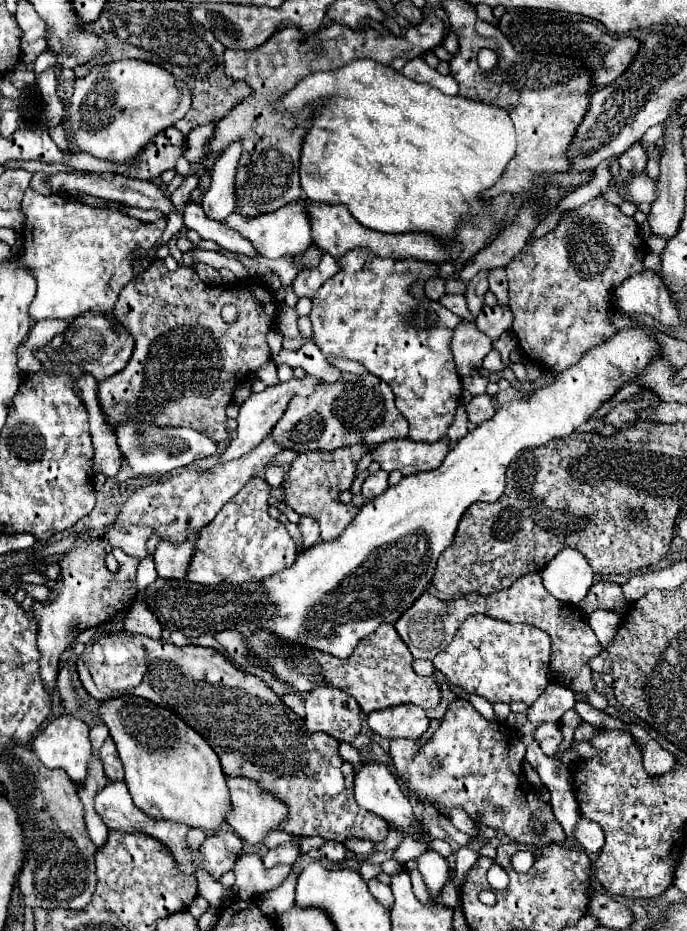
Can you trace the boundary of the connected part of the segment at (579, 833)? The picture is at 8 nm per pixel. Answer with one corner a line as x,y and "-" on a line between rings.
581,818
575,828
575,836
587,852
599,852
603,846
603,830
591,820

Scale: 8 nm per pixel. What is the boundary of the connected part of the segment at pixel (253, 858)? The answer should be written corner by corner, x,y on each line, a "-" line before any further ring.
243,854
233,866
233,874
237,878
233,892
239,900
251,900
261,892
281,886
289,872
289,866
275,866
267,870
257,854

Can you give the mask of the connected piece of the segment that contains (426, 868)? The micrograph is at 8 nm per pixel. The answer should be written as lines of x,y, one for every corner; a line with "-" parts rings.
427,848
417,858
417,870
421,872
421,876
425,880
425,886
427,886
429,894
431,894
431,904
437,904
437,898
441,896
445,884
451,880
449,878
449,864
447,864
447,860
439,852

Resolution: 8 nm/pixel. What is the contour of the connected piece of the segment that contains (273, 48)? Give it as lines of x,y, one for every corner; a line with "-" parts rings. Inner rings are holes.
429,16
421,22
421,26
409,28
403,36
381,36
377,30
369,32
353,32
343,24
331,24
317,34
305,34
299,28
283,28
273,34
263,46
255,50
225,50
225,74
231,80
243,80
251,86
253,94
237,104
225,118
215,124
213,140
209,140
209,148
205,148
205,164
203,170
211,172
217,156
231,142
241,140
243,152
235,176
235,196
237,196
237,212
245,218
261,216
265,212
273,212
293,200
301,198
299,186
299,156
301,156
301,138
309,126
311,112
303,112
299,120
293,116
285,116
279,110
269,108
273,100
291,90
301,78
313,74
317,70
337,70
355,58
371,58
381,60
383,66
391,66
393,70
401,70
403,64
427,50
439,46
445,38
445,26
437,16

